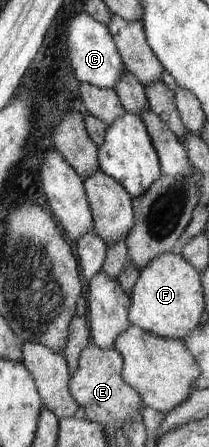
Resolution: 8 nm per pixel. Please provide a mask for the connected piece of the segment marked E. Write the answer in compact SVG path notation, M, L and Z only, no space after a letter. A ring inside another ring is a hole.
M90 344L81 351L79 365L69 381L69 391L80 408L85 409L85 418L97 424L108 424L115 421L131 421L143 409L141 395L129 387L123 377L123 357L113 349L100 349Z

